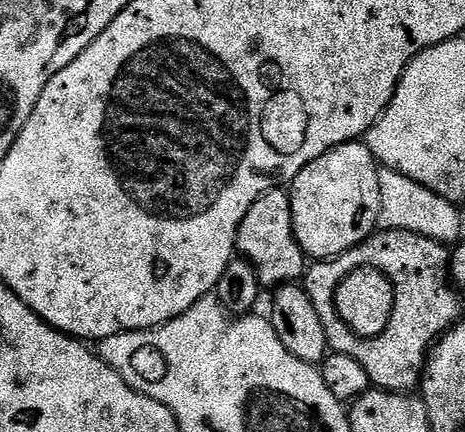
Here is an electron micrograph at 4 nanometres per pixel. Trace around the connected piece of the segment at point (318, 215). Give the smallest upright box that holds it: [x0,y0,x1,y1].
[288,140,379,259]

